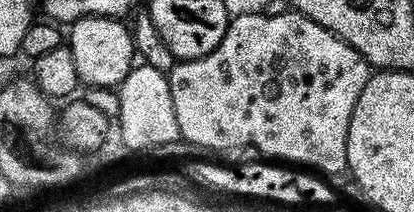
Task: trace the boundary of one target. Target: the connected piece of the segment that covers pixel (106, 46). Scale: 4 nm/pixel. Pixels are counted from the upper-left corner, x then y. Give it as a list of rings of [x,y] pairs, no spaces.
[[[84,16],[72,21],[66,32],[66,43],[74,54],[81,85],[115,89],[130,74],[137,51],[132,44],[129,25],[124,23],[114,16]]]

